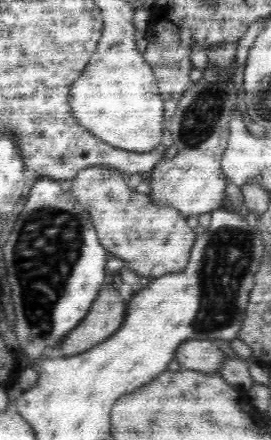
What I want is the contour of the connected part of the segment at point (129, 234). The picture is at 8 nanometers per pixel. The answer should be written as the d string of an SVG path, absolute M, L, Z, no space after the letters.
M89 165L71 180L70 193L89 214L100 244L109 250L112 256L124 260L127 269L150 279L182 271L189 261L193 243L198 235L187 224L186 216L181 215L177 209L157 206L151 202L149 195L132 191L127 186L128 177L129 175L104 165Z

